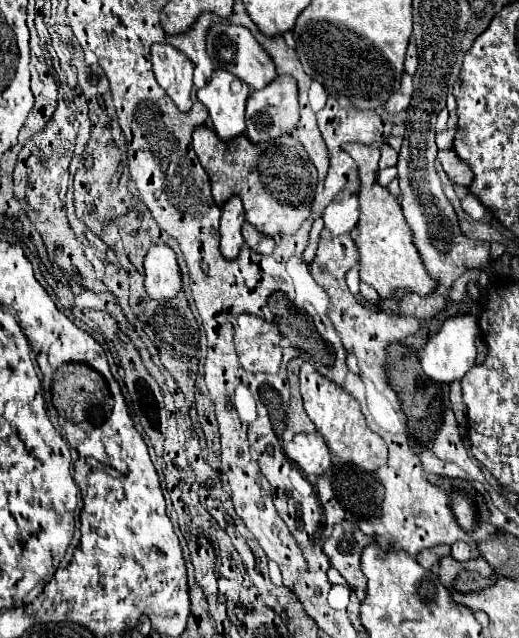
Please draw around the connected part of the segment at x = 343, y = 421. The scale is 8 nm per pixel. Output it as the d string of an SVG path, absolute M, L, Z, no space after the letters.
M304 363L300 367L300 393L304 399L304 409L312 423L316 425L316 431L322 433L328 447L336 455L338 463L356 465L358 469L366 473L376 473L384 461L388 459L386 443L380 435L372 433L364 421L364 415L360 411L360 405L354 397L350 397L344 389L340 389L336 383L322 377L310 363Z

